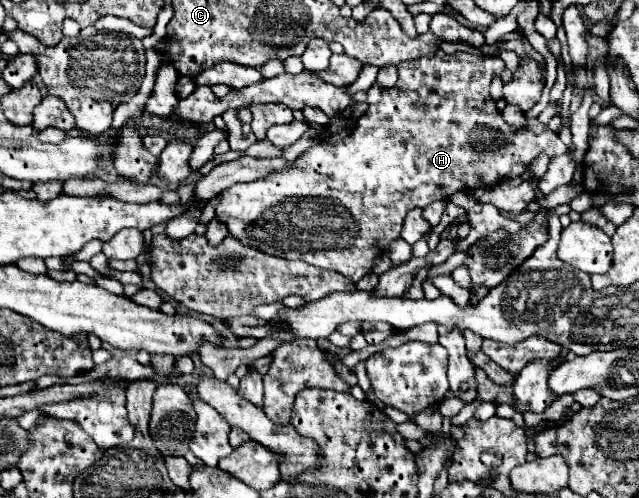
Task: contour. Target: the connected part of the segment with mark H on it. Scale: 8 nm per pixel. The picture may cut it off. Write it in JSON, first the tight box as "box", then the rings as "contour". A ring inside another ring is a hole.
{"box":[216,51,568,283],"contour":[[[440,51],[400,63],[398,75],[414,77],[414,89],[384,89],[380,103],[368,107],[356,121],[354,133],[340,145],[318,141],[284,171],[222,191],[216,217],[224,221],[228,231],[244,245],[284,259],[302,259],[310,265],[338,271],[354,283],[360,281],[372,271],[374,257],[380,257],[384,249],[388,249],[386,245],[400,237],[402,221],[412,207],[426,207],[456,191],[472,193],[482,187],[494,187],[508,179],[514,163],[530,165],[540,153],[558,157],[568,151],[554,131],[538,125],[538,119],[528,119],[522,129],[504,121],[496,101],[490,97],[490,83],[494,75],[500,77],[502,73],[504,61],[500,57],[466,51],[452,55]]]}

